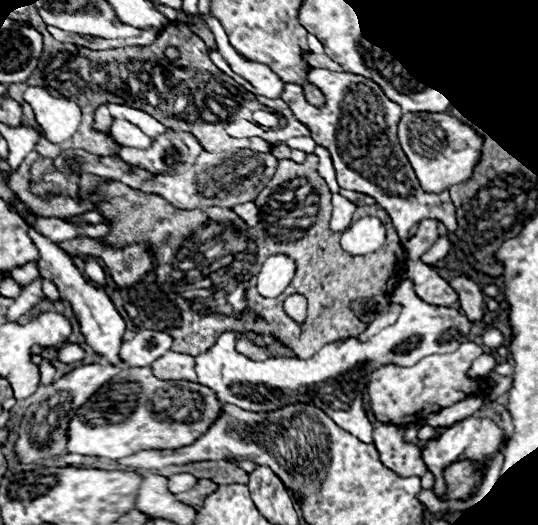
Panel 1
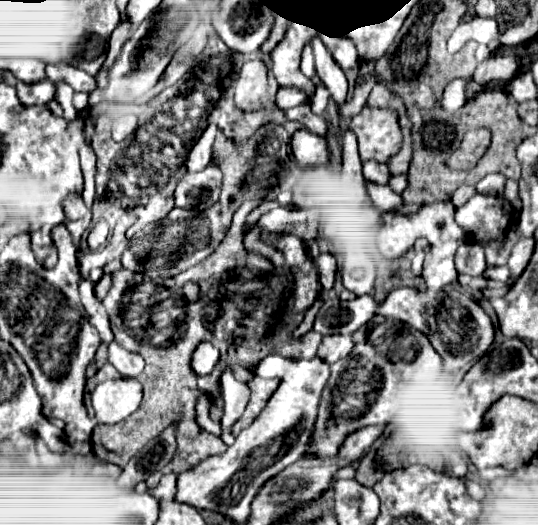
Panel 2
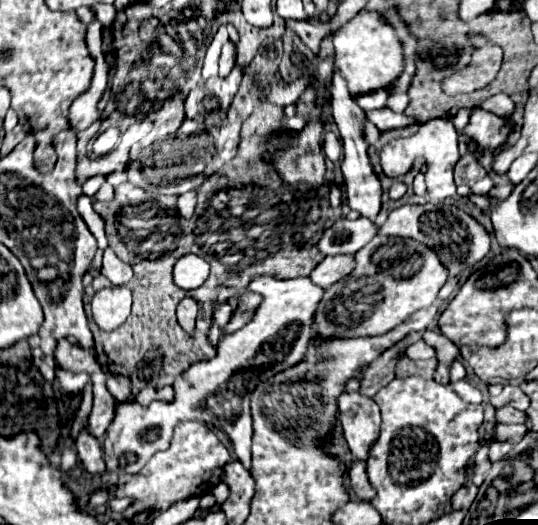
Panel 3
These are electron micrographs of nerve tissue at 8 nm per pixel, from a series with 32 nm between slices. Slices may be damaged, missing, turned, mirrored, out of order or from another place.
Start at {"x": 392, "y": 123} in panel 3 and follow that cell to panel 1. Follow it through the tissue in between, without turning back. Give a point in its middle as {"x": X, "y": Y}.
{"x": 30, "y": 295}

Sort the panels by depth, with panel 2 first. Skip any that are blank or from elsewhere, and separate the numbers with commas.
2, 3, 1

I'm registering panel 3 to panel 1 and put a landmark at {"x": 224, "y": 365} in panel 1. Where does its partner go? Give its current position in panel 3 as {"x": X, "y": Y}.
{"x": 287, "y": 303}

